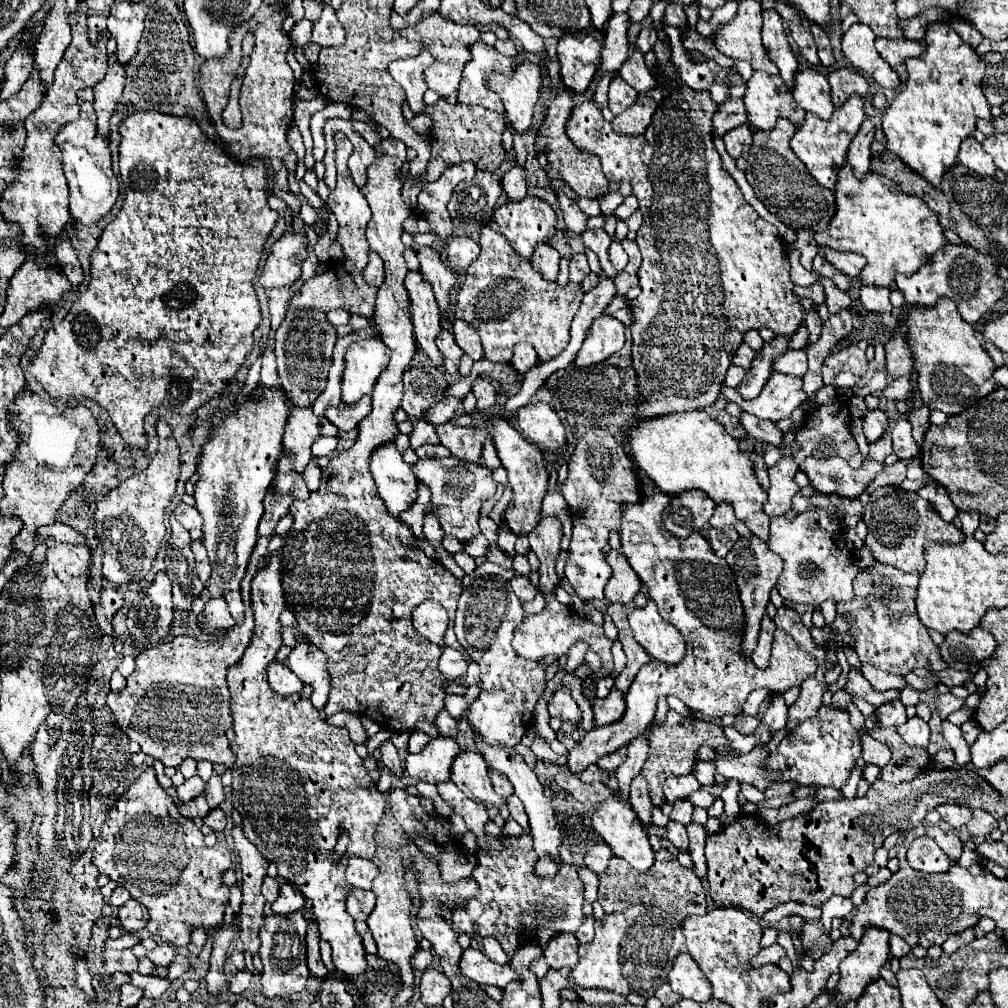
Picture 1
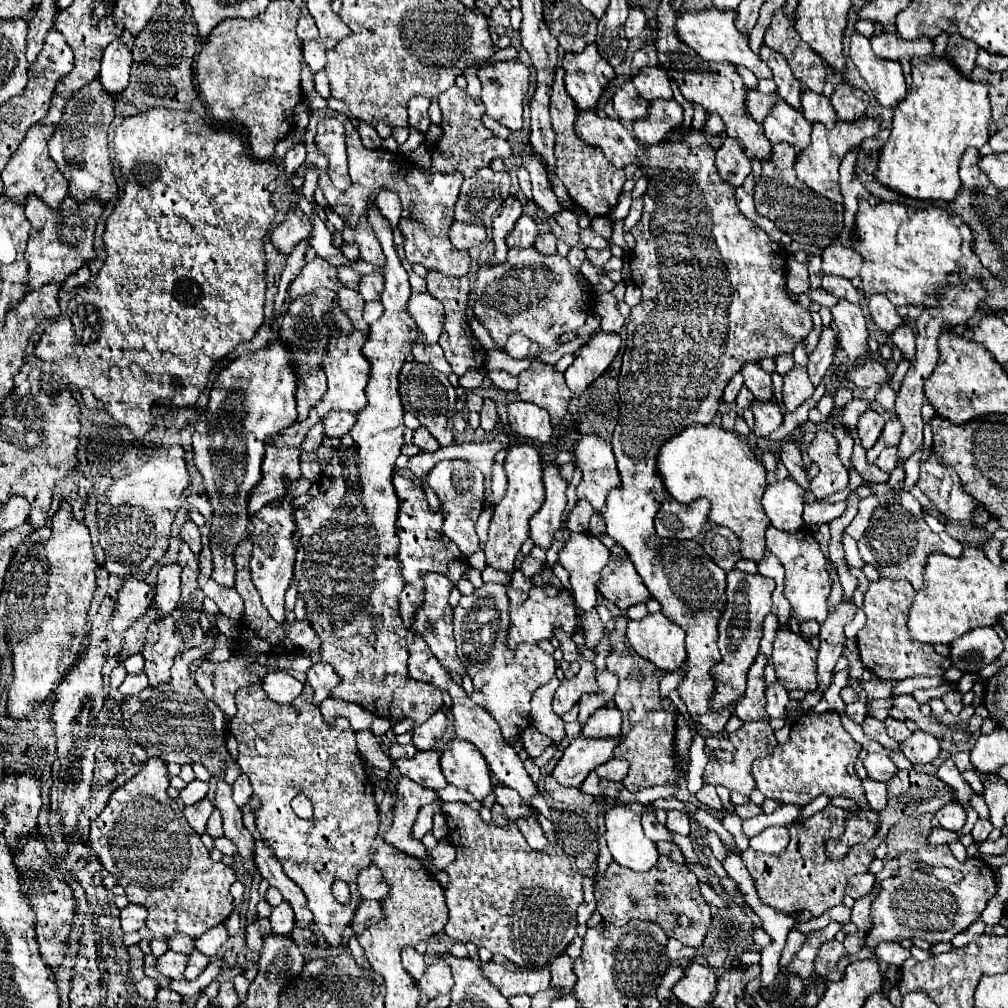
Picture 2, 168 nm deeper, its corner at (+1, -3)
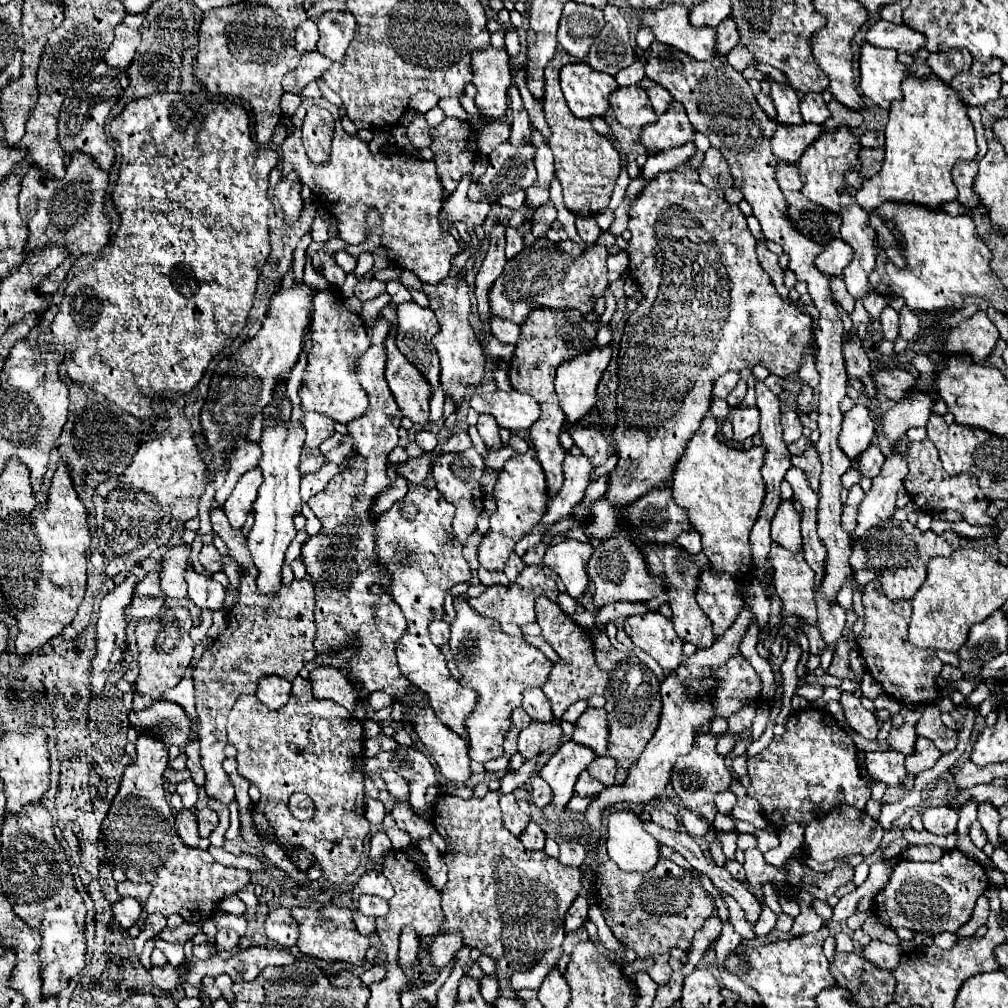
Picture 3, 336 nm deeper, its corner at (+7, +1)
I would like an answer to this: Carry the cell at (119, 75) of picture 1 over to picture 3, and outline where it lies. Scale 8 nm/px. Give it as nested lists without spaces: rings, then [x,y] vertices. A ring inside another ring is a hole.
[[[123,23],[115,29],[115,41],[109,45],[105,53],[105,61],[109,67],[129,67],[137,45],[141,43],[141,33],[137,29],[129,29]]]

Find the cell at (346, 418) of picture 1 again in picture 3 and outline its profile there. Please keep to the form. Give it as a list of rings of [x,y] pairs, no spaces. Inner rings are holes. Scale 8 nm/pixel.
[[[305,413],[303,415],[303,425],[305,425],[305,431],[307,431],[305,445],[315,449],[325,439],[329,439],[333,435],[335,421],[329,421],[327,417],[321,417],[321,413]]]

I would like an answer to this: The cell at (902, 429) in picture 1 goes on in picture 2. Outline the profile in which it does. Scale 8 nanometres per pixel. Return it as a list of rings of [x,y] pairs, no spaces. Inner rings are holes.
[[[887,447],[887,449],[883,449],[883,453],[879,455],[879,459],[877,459],[877,467],[879,469],[883,469],[885,473],[891,473],[893,469],[895,469],[895,465],[897,465],[897,453],[899,453],[899,449],[897,447]]]

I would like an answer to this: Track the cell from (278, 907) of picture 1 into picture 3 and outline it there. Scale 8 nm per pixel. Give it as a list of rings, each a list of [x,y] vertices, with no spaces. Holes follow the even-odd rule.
[[[279,907],[267,915],[265,933],[267,933],[269,941],[277,943],[279,947],[293,947],[299,939],[297,921],[293,921],[289,909],[283,909],[283,907]]]

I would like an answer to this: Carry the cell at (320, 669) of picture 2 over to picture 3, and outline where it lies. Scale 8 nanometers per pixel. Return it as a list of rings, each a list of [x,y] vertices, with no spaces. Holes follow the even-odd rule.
[[[319,667],[311,671],[309,681],[313,683],[313,695],[317,699],[331,699],[343,705],[347,711],[355,711],[357,703],[361,701],[355,683],[341,669]]]

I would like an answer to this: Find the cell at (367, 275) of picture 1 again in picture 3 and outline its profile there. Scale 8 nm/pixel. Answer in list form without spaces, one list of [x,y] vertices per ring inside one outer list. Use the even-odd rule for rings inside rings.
[[[371,279],[371,281],[359,281],[359,283],[355,285],[355,297],[357,297],[359,301],[375,299],[375,297],[379,297],[381,293],[385,293],[385,281]]]

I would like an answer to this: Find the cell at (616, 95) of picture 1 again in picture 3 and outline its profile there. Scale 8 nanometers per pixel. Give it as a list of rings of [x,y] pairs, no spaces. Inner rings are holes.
[[[619,87],[611,97],[611,109],[623,127],[645,127],[657,121],[641,87]]]

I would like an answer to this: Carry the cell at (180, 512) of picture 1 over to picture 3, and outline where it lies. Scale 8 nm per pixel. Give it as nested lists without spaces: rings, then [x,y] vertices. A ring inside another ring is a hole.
[[[189,571],[185,575],[185,581],[189,585],[189,597],[191,601],[201,609],[221,609],[225,601],[225,589],[215,579],[207,579],[195,571]]]

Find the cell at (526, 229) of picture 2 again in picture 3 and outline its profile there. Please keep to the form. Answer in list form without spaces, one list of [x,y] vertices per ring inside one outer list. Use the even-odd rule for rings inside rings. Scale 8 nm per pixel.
[[[507,227],[507,247],[505,247],[505,255],[507,255],[507,259],[513,259],[521,249],[523,249],[523,239],[521,239],[521,235],[517,233],[517,229],[513,229],[513,227]]]

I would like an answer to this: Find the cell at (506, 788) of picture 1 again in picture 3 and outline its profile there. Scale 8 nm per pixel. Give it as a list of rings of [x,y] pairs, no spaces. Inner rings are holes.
[[[513,793],[501,797],[501,813],[503,813],[503,825],[511,831],[511,835],[521,837],[523,831],[525,831],[525,827],[529,825],[529,815],[525,815],[519,809],[517,799],[515,799]]]

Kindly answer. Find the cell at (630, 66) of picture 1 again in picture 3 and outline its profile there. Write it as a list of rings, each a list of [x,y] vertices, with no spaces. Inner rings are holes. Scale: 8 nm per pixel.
[[[643,79],[639,85],[641,85],[641,87],[645,89],[645,93],[649,95],[651,107],[653,107],[653,111],[655,111],[657,115],[665,113],[665,111],[671,107],[673,97],[671,97],[671,93],[669,93],[665,87],[661,87],[661,85],[657,85],[657,83],[649,81],[649,79]]]

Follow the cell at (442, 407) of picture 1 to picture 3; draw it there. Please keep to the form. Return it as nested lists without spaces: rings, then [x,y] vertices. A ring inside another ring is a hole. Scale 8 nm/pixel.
[[[511,389],[509,393],[505,391],[493,391],[493,393],[477,393],[471,397],[471,407],[477,411],[477,413],[489,413],[497,419],[499,427],[505,427],[505,429],[511,429],[511,431],[527,431],[537,419],[539,419],[539,405],[537,401],[527,395],[527,393],[519,393],[515,389]]]

